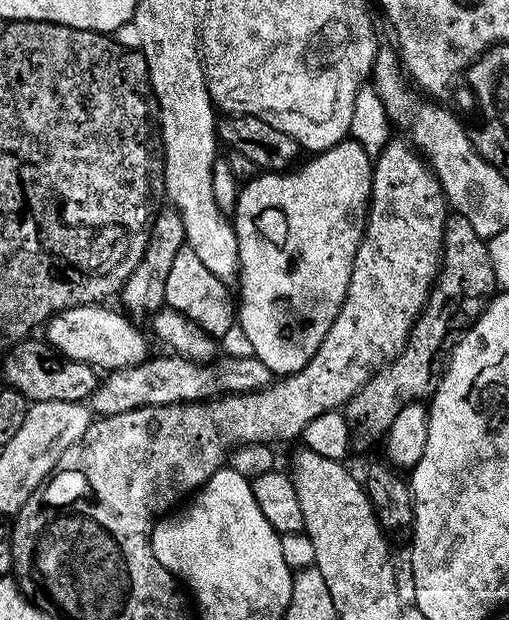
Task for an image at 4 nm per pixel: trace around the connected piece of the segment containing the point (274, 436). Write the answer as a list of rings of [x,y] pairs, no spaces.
[[[389,143],[375,157],[372,165],[372,199],[368,202],[366,223],[352,263],[346,298],[326,338],[322,338],[322,346],[318,346],[314,358],[310,358],[310,362],[300,372],[277,379],[260,391],[245,391],[243,394],[223,397],[224,404],[230,406],[230,417],[234,421],[232,436],[241,445],[276,444],[287,438],[288,428],[292,428],[296,438],[303,437],[306,426],[310,426],[314,418],[343,409],[357,391],[356,348],[360,348],[362,355],[368,356],[369,373],[378,371],[381,365],[394,359],[404,348],[408,332],[416,316],[423,310],[440,270],[446,217],[444,191],[440,189],[436,175],[407,143],[404,144]]]

